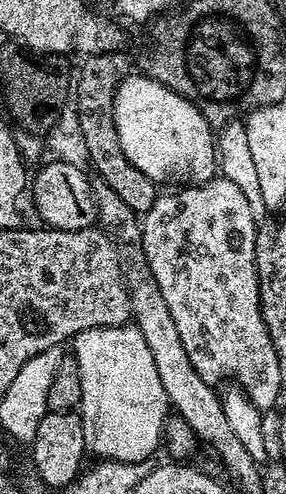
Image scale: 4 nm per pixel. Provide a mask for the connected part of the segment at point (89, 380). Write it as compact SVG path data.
M128 323L81 331L75 334L74 345L76 354L83 353L81 383L84 389L81 391L78 412L83 418L87 453L96 453L95 457L99 459L121 462L154 458L155 448L160 448L163 430L169 420L169 406L165 387L161 387L161 379L157 375L157 363L153 363L153 355L145 339L141 339L139 328L134 323Z

